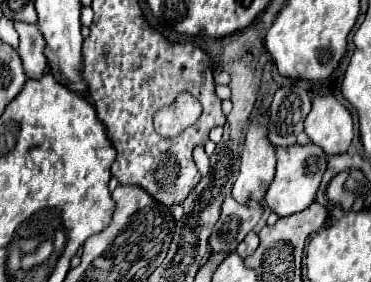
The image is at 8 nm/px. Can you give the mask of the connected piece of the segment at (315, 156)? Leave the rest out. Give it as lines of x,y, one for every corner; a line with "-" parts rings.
296,144
290,148
276,148
276,158
278,158
278,172
266,194
266,206
278,216
298,214
300,210
306,210
316,200
316,190
326,170
328,156
316,144
306,144
306,146

